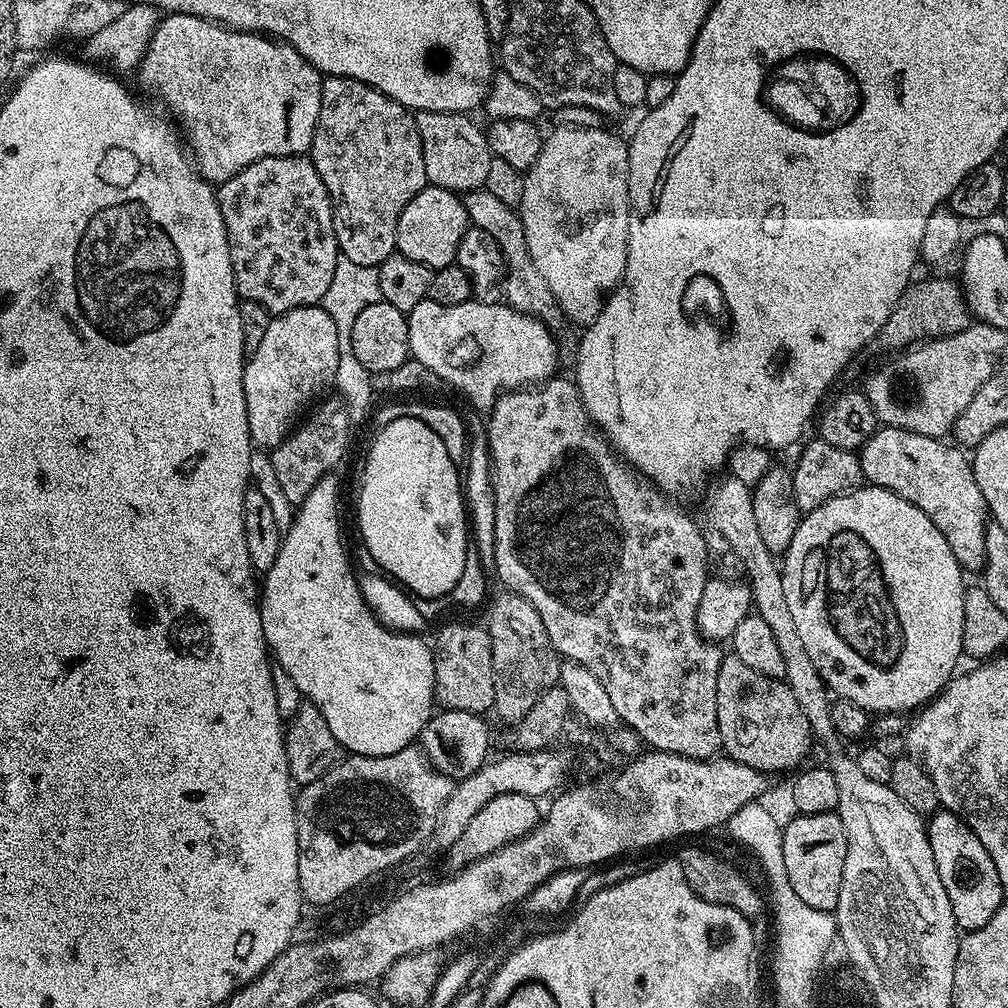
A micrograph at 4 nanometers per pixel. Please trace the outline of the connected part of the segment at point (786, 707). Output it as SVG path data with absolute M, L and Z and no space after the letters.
M731 654L725 655L718 670L718 730L723 751L731 759L765 774L784 772L787 768L799 769L805 763L804 755L811 750L812 743L814 744L810 722L806 722L806 714L802 714L787 683L766 674L758 674L758 670L750 670L750 666L742 662L742 658Z

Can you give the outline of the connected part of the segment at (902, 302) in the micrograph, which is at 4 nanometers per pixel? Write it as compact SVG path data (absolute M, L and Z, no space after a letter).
M955 279L918 280L913 281L899 298L898 304L886 320L886 325L877 336L877 346L892 348L888 350L906 350L918 341L958 334L973 323L974 317L968 311L961 285Z

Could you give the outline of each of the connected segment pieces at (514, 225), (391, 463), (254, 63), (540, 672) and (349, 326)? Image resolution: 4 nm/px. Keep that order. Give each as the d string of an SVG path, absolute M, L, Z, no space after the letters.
M477 190L467 193L463 197L464 208L468 212L468 219L475 227L486 230L498 242L498 246L504 251L504 266L506 275L504 278L503 299L520 312L527 312L541 318L547 317L548 311L553 311L554 301L550 286L546 286L546 278L538 274L538 266L532 264L532 259L526 246L526 234L522 230L522 222L519 215L509 205L498 202L494 194L487 190Z
M403 416L379 430L368 452L368 465L360 484L360 509L356 512L360 519L358 536L368 536L368 548L376 552L376 560L380 560L384 568L392 568L392 572L401 580L407 580L416 592L444 592L444 588L452 588L452 580L460 576L460 564L464 564L464 528L470 523L458 465L446 454L442 438L418 418Z
M174 12L165 15L154 30L135 76L142 91L157 96L168 107L167 115L186 133L196 171L213 186L225 184L262 158L298 156L311 149L322 102L322 73L310 66L298 50L275 38L238 32L214 20Z
M505 591L503 595L493 602L486 627L494 658L494 712L511 726L527 714L543 692L557 687L562 657L550 642L538 610L515 592Z
M337 255L334 278L330 278L330 286L326 289L322 306L326 310L326 314L330 314L334 326L338 330L340 357L338 358L334 388L335 391L340 391L337 392L339 399L348 405L348 415L353 418L367 414L368 407L371 406L372 399L374 399L374 393L372 391L373 373L368 372L366 366L362 366L362 362L358 362L352 349L352 331L358 314L362 314L362 310L366 310L366 306L376 304L379 300L381 299L378 286L378 267L358 266L358 262L350 262L350 258Z

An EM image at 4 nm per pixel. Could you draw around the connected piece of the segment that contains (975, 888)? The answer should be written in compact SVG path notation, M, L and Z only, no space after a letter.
M933 812L926 827L930 850L934 850L934 862L938 865L938 878L942 878L942 886L946 886L946 898L950 898L950 910L954 910L957 929L973 932L986 926L1006 900L1002 894L1002 882L998 882L994 858L986 854L986 846L978 842L978 834L974 834L971 826L953 812Z

